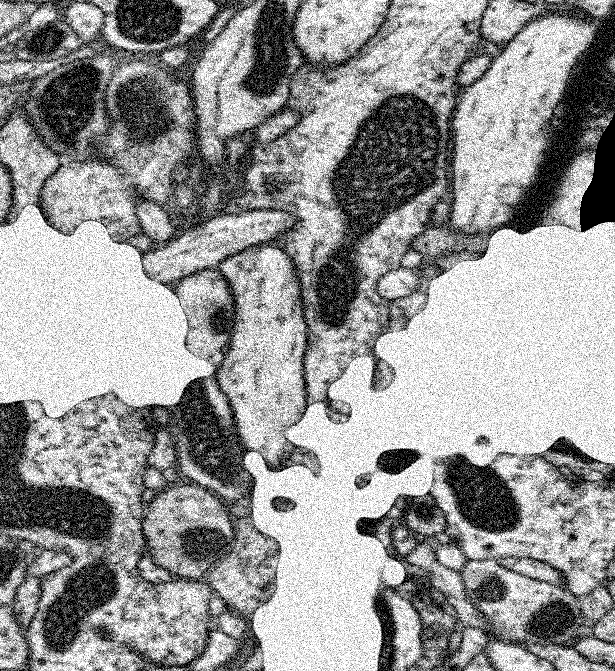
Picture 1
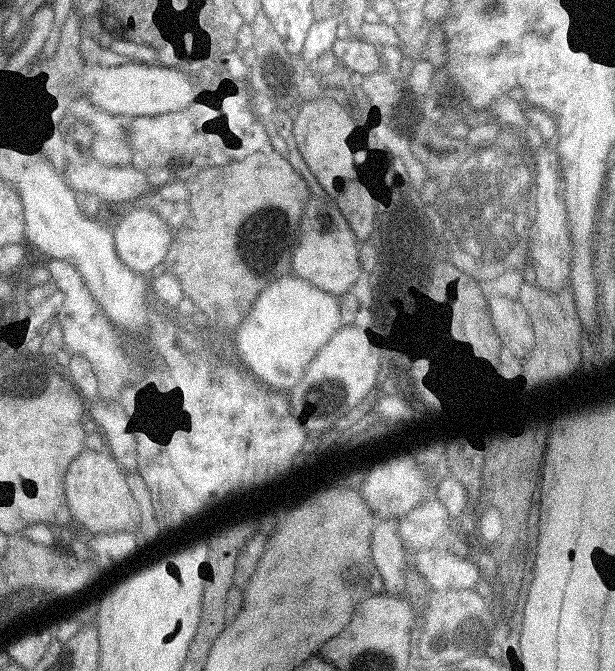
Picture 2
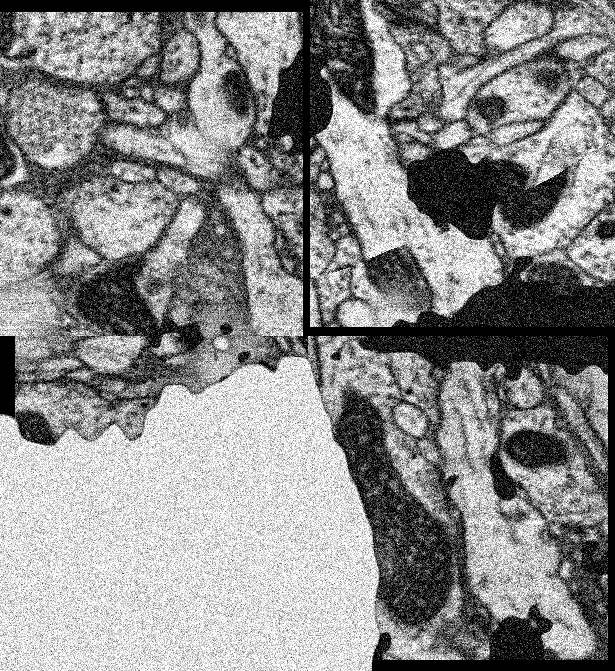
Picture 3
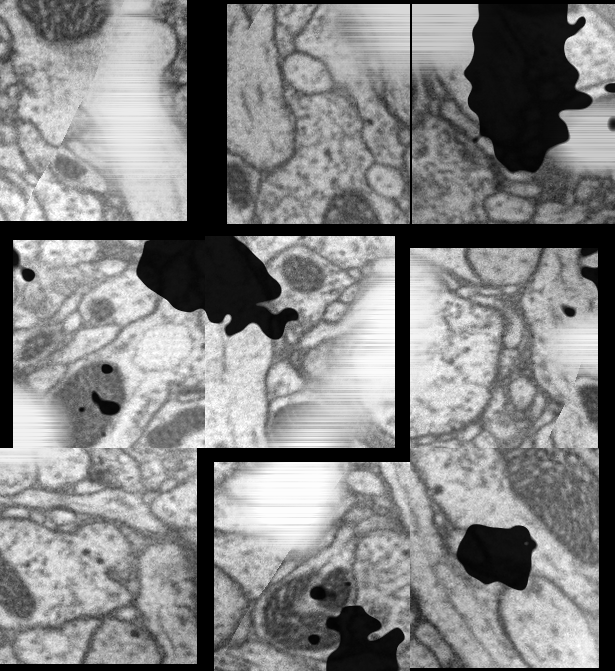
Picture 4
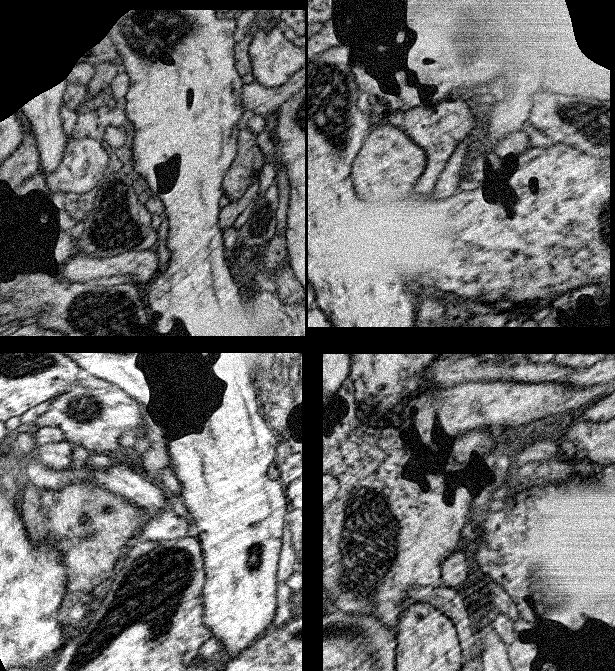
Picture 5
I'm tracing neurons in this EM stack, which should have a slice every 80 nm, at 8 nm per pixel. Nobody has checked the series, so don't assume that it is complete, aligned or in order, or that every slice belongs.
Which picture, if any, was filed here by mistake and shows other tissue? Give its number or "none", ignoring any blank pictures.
2

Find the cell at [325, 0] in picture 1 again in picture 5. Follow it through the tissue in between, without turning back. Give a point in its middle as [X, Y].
[429, 652]

